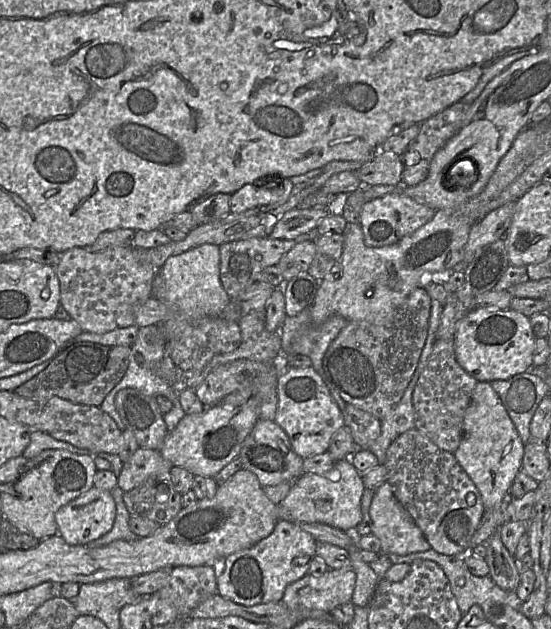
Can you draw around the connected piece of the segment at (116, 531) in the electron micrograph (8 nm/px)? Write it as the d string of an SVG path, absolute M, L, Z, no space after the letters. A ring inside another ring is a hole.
M117 486L110 492L116 505L116 516L113 527L108 533L86 544L87 547L101 547L116 540L133 541L139 539L129 527L130 514L123 500L124 491Z

